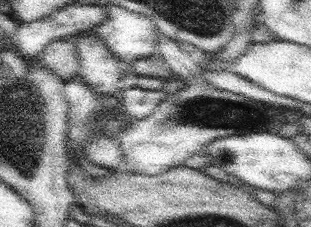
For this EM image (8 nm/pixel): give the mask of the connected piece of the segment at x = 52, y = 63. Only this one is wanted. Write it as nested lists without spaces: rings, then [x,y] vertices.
[[[72,37],[56,39],[48,43],[42,51],[40,61],[48,69],[52,69],[58,77],[62,77],[66,83],[72,77],[76,77],[76,73],[80,71],[80,55],[78,55],[78,47],[74,45]]]

